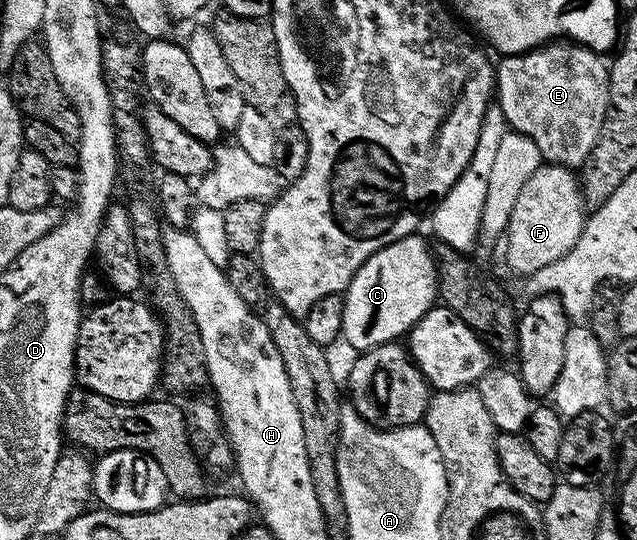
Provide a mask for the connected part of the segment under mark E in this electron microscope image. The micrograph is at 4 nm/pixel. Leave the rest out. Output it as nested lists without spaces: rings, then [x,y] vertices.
[[[554,40],[546,45],[538,46],[536,50],[529,50],[525,54],[507,54],[498,61],[495,66],[495,102],[501,107],[503,116],[509,130],[518,130],[523,136],[531,136],[531,140],[535,140],[542,159],[546,163],[554,166],[567,166],[570,168],[580,168],[585,165],[587,156],[591,152],[591,148],[595,148],[595,144],[599,140],[599,132],[603,128],[603,120],[607,116],[607,108],[609,107],[609,66],[607,65],[600,53],[595,50],[589,50],[585,46],[578,46],[576,42],[568,40]]]

